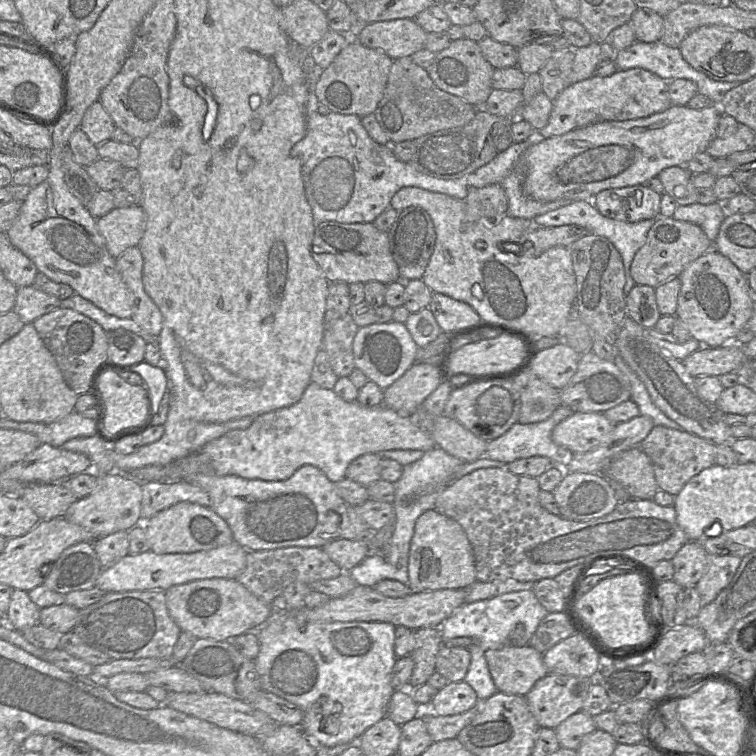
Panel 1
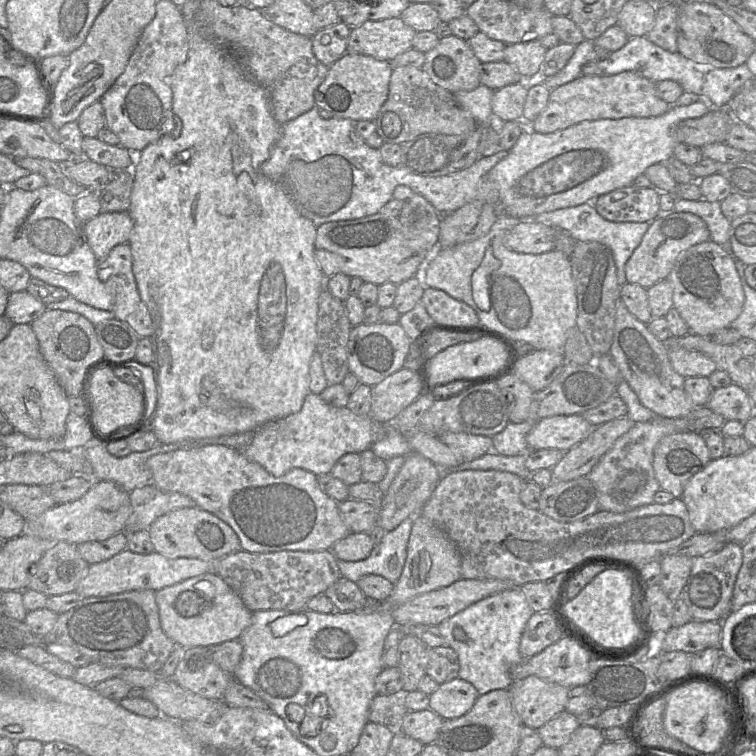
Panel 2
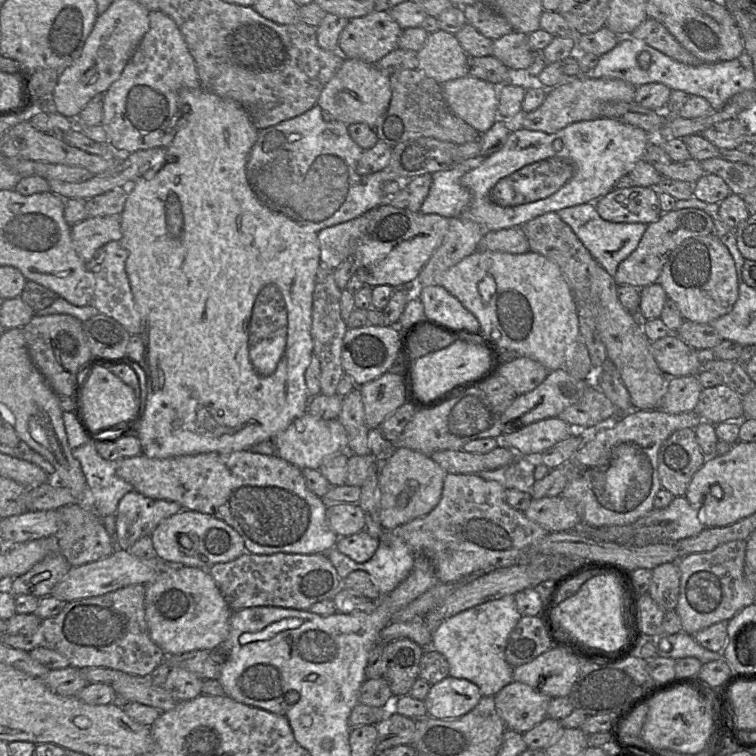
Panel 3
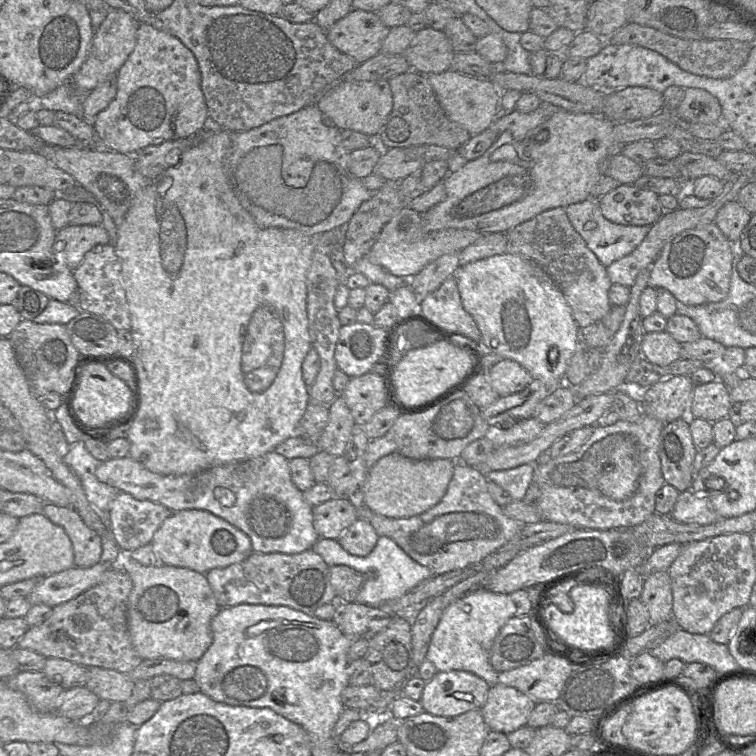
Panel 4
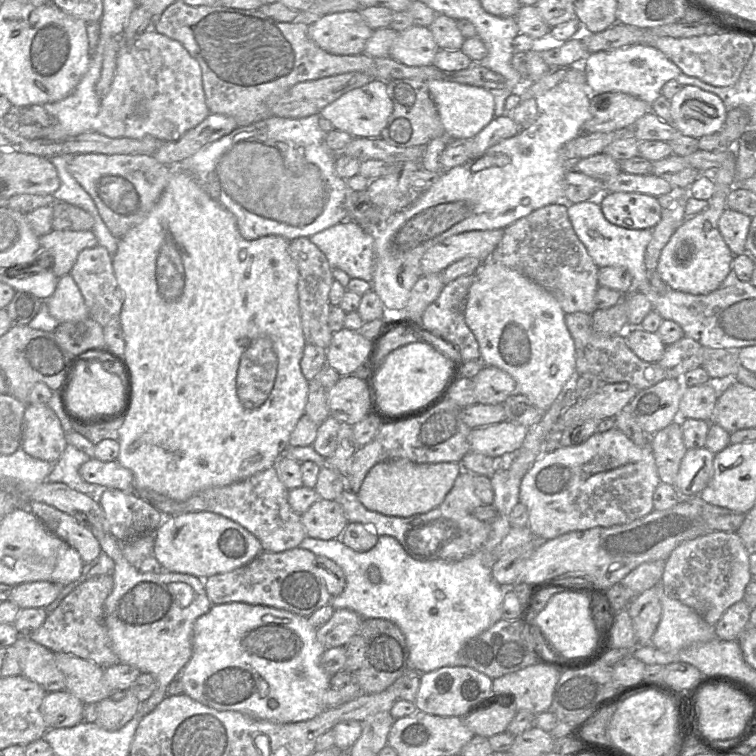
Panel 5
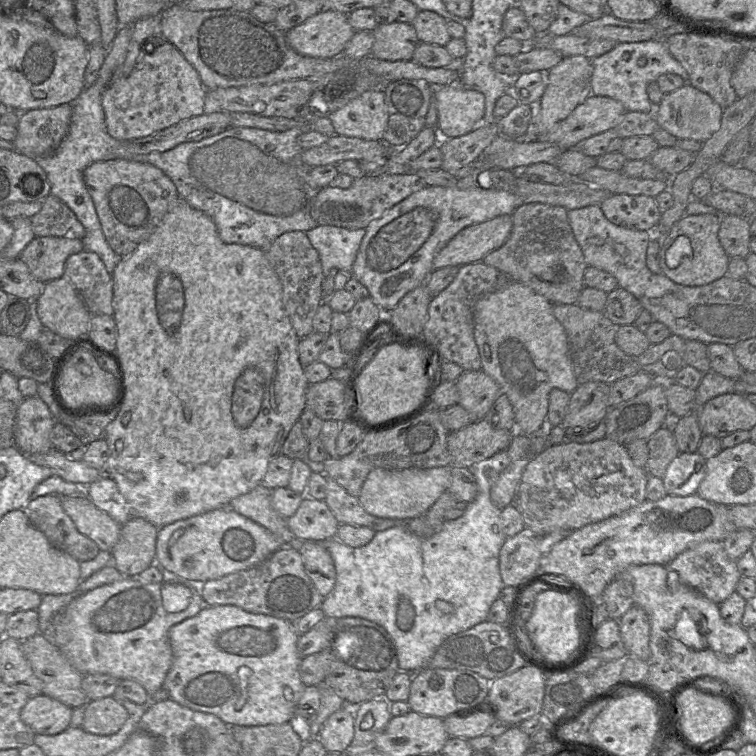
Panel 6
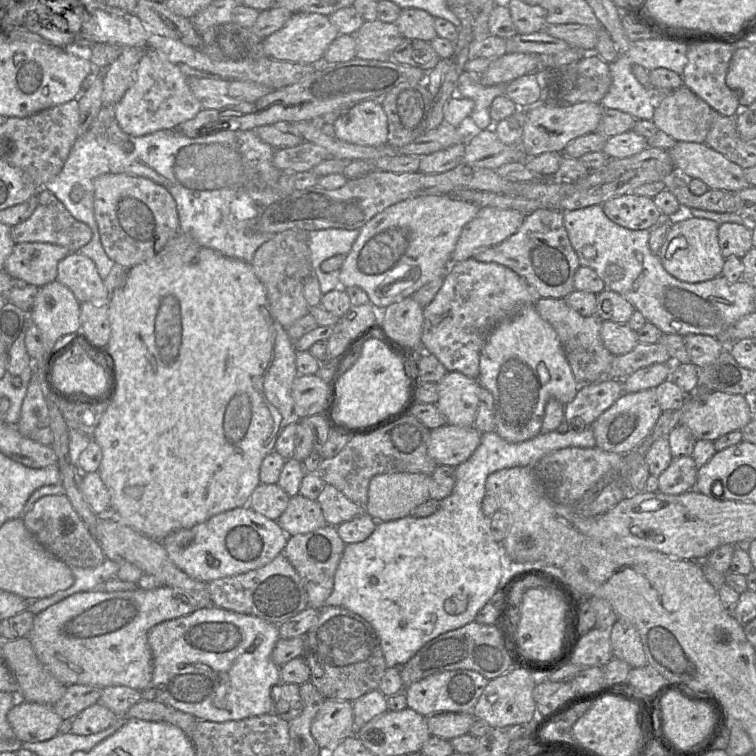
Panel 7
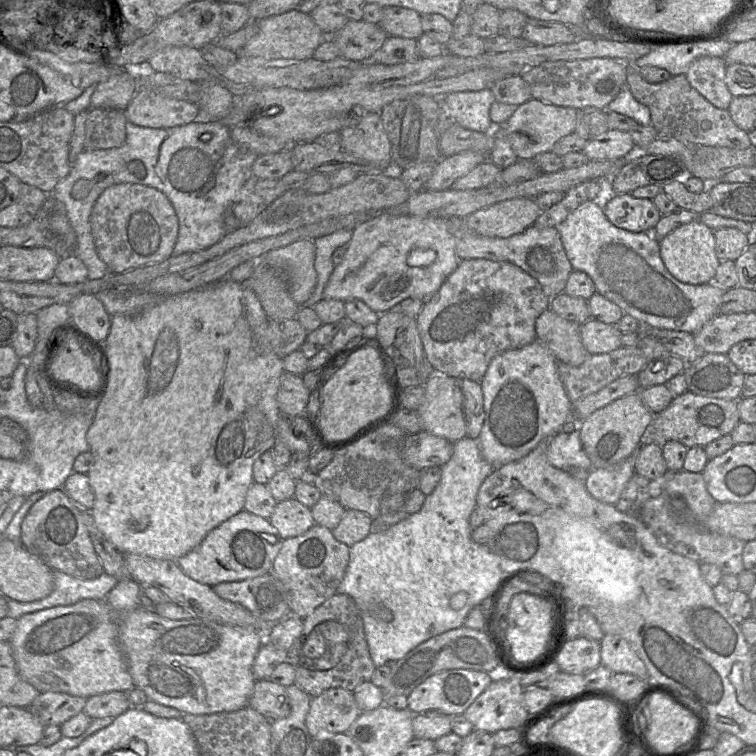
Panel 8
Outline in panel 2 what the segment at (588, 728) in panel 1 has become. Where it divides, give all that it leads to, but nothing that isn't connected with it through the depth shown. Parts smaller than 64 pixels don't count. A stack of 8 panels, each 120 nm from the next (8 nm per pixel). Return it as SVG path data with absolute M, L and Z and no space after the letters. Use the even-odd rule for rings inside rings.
M562 711L545 725L537 729L543 746L559 749L565 745L572 733L580 726L577 716Z

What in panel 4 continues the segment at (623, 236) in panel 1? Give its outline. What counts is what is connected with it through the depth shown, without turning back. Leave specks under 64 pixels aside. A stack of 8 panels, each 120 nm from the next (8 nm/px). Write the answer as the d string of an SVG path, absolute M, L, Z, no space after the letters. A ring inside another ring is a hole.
M592 198L570 204L565 207L565 211L574 229L605 267L633 252L650 230L650 226L625 226L607 220L602 215L598 202Z

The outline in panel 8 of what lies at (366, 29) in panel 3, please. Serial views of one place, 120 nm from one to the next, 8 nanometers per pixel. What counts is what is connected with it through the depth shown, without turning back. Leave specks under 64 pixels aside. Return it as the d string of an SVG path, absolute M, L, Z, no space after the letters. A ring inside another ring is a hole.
M297 10L270 16L258 21L258 32L244 45L239 55L257 56L268 60L295 59L305 60L313 56L316 48L327 35L312 17Z

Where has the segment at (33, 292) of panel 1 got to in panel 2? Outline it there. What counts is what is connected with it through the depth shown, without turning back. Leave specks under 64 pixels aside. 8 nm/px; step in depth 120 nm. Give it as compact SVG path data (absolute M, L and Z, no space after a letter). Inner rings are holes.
M26 290L10 293L4 315L14 325L30 324L39 318L47 309L47 305L33 297Z

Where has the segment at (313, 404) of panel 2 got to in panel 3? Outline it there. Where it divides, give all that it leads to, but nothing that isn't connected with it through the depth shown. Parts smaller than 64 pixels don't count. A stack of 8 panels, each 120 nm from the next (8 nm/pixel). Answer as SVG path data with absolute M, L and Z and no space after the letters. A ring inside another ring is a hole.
M306 412L295 419L283 432L279 433L273 442L278 457L300 469L318 469L330 456L347 450L348 435L338 419L323 420Z

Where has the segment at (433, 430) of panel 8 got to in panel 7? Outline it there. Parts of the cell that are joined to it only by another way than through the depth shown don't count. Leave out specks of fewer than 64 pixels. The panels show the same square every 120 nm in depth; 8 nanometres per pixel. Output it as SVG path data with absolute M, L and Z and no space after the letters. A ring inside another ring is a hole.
M448 371L437 383L438 410L445 416L447 424L474 426L479 406L478 390L482 387L477 379L457 371Z

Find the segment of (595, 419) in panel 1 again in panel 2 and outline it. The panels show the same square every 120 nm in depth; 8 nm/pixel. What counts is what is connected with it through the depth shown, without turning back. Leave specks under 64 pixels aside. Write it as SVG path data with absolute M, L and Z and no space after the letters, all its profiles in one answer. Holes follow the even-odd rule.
M581 414L555 415L538 420L527 435L527 443L531 450L550 448L566 452L583 441L594 427L597 426L591 425Z

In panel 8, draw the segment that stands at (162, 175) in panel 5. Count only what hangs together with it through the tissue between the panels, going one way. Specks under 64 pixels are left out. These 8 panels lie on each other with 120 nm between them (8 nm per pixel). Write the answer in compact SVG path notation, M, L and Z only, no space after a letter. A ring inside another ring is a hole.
M120 183L106 188L90 215L96 251L112 272L162 262L172 255L179 222L167 196L158 189L137 183Z

